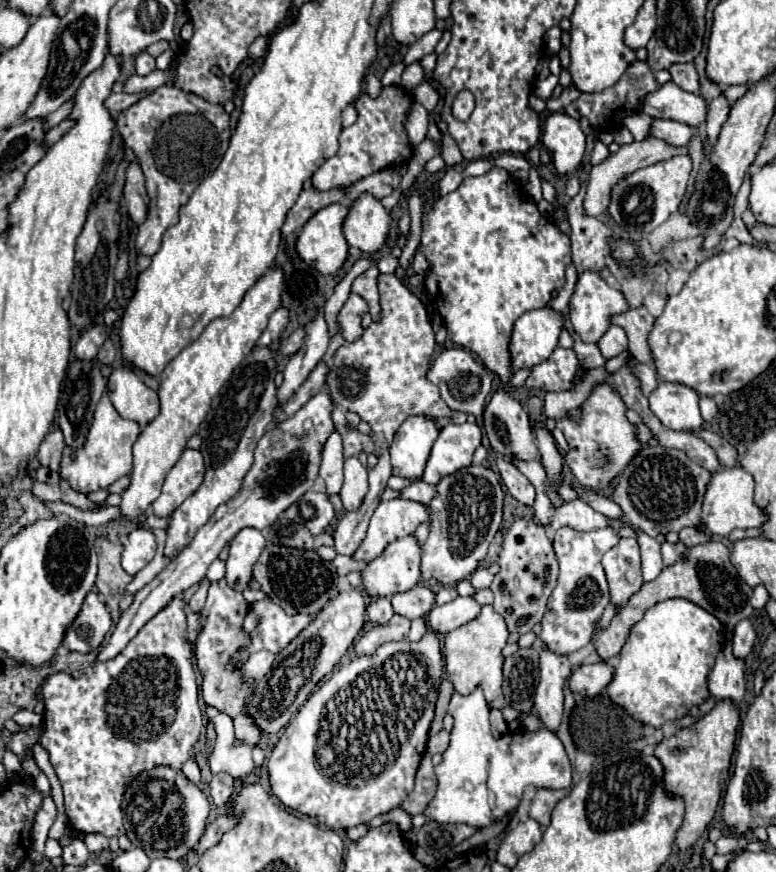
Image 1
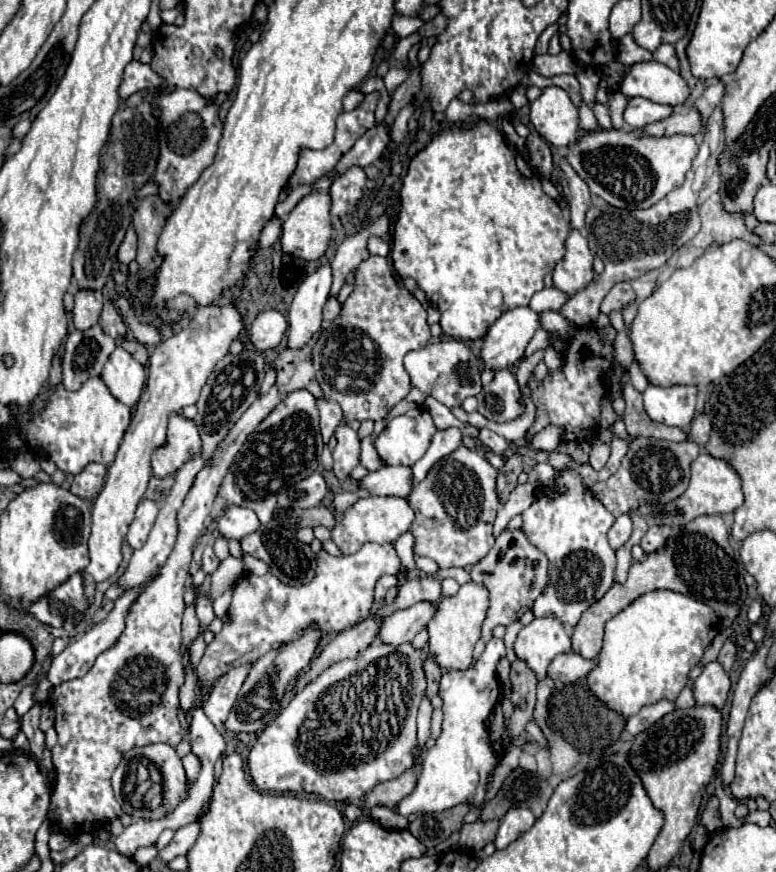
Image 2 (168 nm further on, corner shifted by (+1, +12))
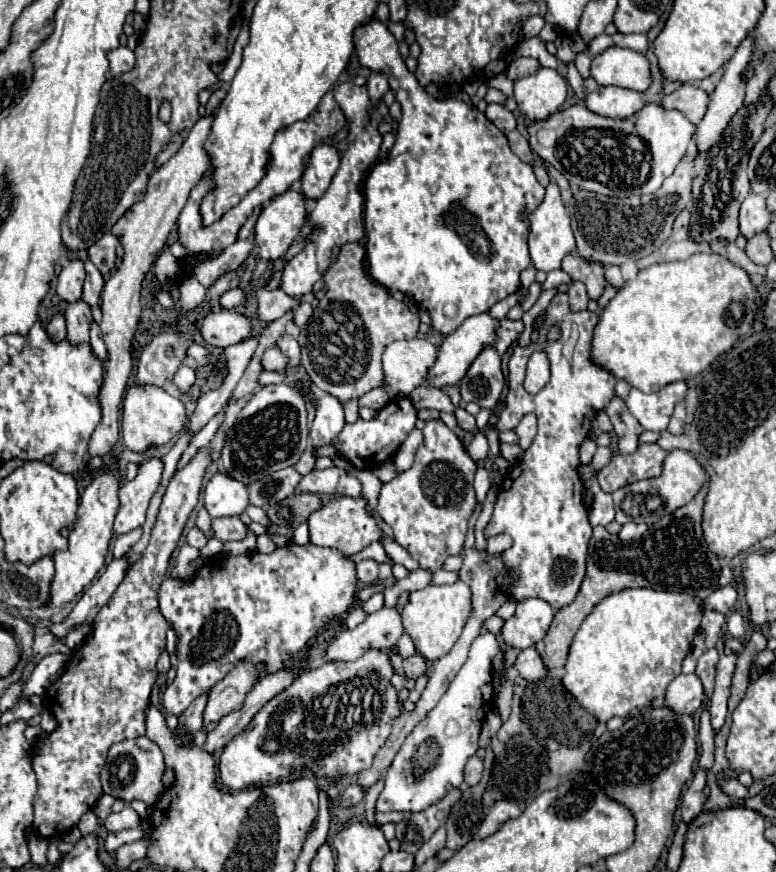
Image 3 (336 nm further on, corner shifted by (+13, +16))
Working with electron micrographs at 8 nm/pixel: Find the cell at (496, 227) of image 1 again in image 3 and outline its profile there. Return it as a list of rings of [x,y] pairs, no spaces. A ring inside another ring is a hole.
[[[375,16],[357,26],[355,28],[355,52],[359,56],[359,62],[375,72],[383,72],[389,76],[389,84],[391,88],[395,90],[397,94],[397,102],[401,104],[403,108],[403,118],[399,122],[399,130],[397,130],[397,150],[395,150],[395,144],[387,156],[385,162],[379,162],[375,164],[375,168],[371,170],[369,178],[365,180],[365,232],[367,232],[367,244],[365,244],[365,250],[367,250],[367,272],[369,272],[369,278],[379,282],[381,286],[389,288],[391,292],[395,290],[401,290],[403,294],[411,294],[415,298],[415,302],[419,304],[421,310],[427,310],[431,314],[431,320],[433,320],[433,330],[441,332],[441,334],[451,334],[465,318],[469,316],[475,316],[475,314],[483,314],[483,312],[489,312],[489,308],[507,298],[509,294],[515,294],[521,286],[519,282],[519,274],[521,270],[525,270],[531,260],[529,260],[529,252],[527,252],[527,234],[529,234],[529,228],[527,228],[527,220],[519,220],[519,212],[523,206],[527,206],[527,212],[531,212],[533,208],[537,208],[545,196],[545,188],[537,182],[535,178],[535,172],[529,164],[521,162],[509,148],[509,142],[507,142],[507,136],[493,124],[485,118],[485,114],[481,114],[479,110],[471,110],[463,100],[457,100],[457,98],[445,98],[445,100],[435,100],[431,98],[421,86],[419,82],[415,80],[415,76],[407,70],[401,54],[399,54],[399,48],[397,48],[397,42],[393,38],[393,34],[389,32],[387,28],[387,22],[381,22],[377,20]],[[463,212],[469,212],[473,214],[473,222],[457,222],[457,216],[461,216]]]

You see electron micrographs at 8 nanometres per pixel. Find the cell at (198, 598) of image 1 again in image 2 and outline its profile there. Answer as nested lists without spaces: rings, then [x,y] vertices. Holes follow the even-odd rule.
[[[195,602],[185,608],[183,616],[183,652],[191,640],[195,640],[199,634],[199,618],[195,614]]]

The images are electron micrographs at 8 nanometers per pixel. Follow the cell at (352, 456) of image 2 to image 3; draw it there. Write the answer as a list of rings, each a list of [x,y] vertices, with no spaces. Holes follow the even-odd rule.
[[[321,394],[315,406],[315,420],[309,426],[309,438],[315,446],[333,444],[341,428],[345,426],[343,404],[329,394]]]

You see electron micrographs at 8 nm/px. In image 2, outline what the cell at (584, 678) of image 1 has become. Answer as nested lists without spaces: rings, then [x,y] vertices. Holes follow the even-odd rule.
[[[567,652],[557,656],[551,666],[549,666],[549,676],[555,682],[563,682],[563,684],[573,684],[581,678],[585,678],[593,668],[595,668],[595,660],[585,660],[583,656],[577,656],[575,652]]]

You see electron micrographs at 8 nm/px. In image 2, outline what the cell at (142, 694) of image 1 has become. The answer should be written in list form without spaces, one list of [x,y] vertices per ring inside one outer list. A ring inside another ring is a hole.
[[[273,386],[269,392],[261,394],[231,428],[211,464],[197,474],[193,488],[189,490],[177,514],[179,536],[175,548],[169,560],[161,566],[157,578],[145,586],[141,596],[131,606],[127,614],[127,626],[119,642],[111,650],[99,654],[93,668],[85,676],[67,680],[51,690],[49,704],[55,710],[55,730],[59,738],[51,750],[57,782],[51,794],[49,818],[57,820],[63,834],[87,834],[91,830],[85,828],[103,826],[123,814],[111,790],[111,774],[127,750],[155,742],[169,746],[177,746],[181,742],[183,730],[177,716],[179,688],[185,682],[181,618],[185,610],[183,594],[191,552],[209,520],[221,480],[237,452],[245,444],[247,436],[255,432],[257,424],[261,424],[261,420],[265,420],[265,416],[269,416],[269,412],[273,412],[273,408],[285,400],[285,396],[287,394],[283,394],[279,386]]]

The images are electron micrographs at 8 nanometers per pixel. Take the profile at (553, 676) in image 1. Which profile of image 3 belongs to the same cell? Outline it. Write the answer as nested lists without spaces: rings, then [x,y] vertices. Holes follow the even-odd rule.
[[[529,598],[517,602],[517,610],[513,618],[505,620],[501,628],[505,644],[515,646],[519,650],[535,646],[539,640],[543,640],[553,616],[555,612],[551,604],[547,604],[541,598]]]

